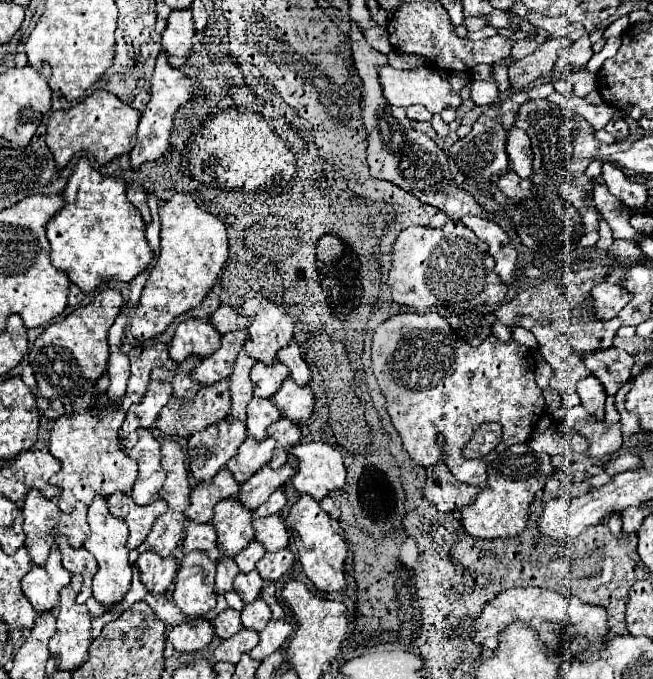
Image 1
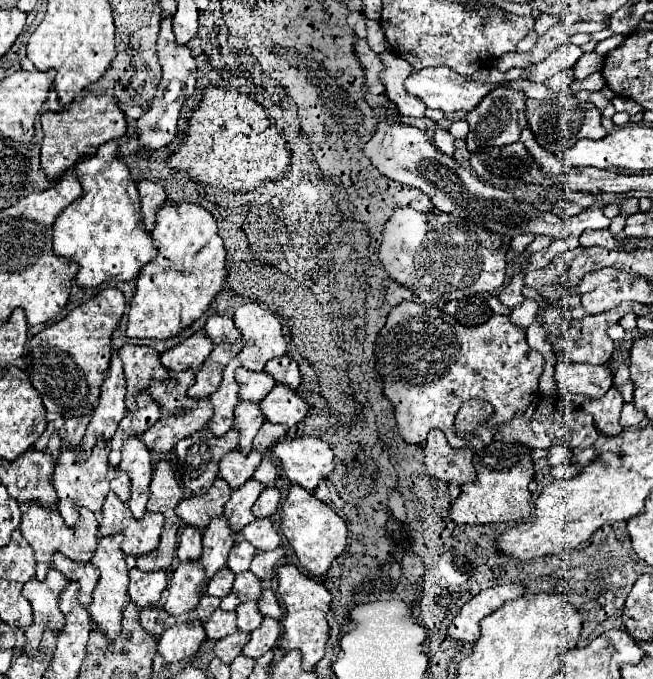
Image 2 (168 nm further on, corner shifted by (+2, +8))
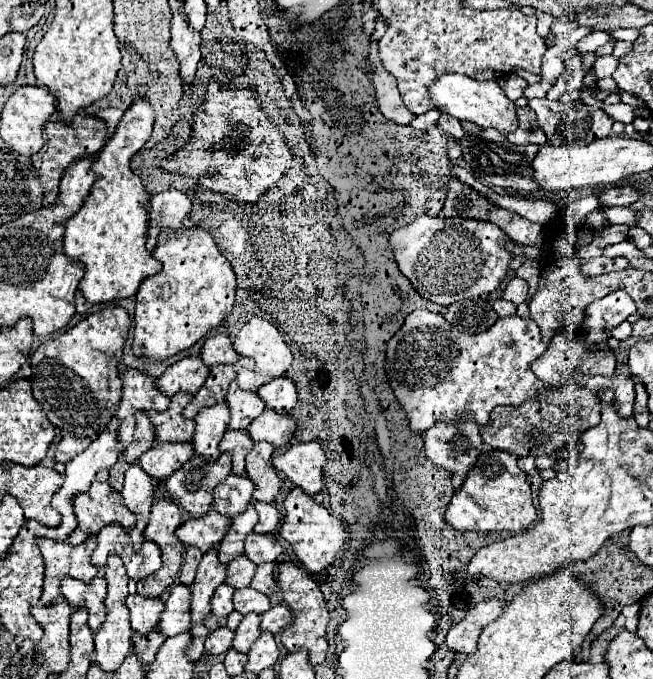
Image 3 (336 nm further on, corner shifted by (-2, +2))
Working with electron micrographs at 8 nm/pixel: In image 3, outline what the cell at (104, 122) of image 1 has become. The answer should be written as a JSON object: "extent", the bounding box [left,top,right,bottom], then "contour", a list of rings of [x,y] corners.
{"extent":[39,116,109,204],"contour":[[[75,116],[75,120],[71,124],[49,122],[45,126],[45,134],[47,134],[47,150],[43,154],[43,164],[41,164],[39,176],[41,176],[41,186],[43,186],[47,202],[55,204],[57,194],[59,194],[59,182],[61,182],[61,176],[65,174],[65,170],[81,158],[97,156],[101,152],[101,148],[105,146],[109,136],[107,136],[105,122],[95,118],[95,116]]]}

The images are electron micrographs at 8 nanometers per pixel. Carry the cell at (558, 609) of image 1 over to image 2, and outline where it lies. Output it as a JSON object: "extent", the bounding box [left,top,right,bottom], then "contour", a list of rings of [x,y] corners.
{"extent":[449,584,525,642],"contour":[[[509,584],[509,586],[495,586],[485,592],[479,592],[473,596],[457,614],[457,618],[449,626],[449,638],[459,642],[477,642],[479,640],[479,620],[487,614],[491,614],[495,608],[505,604],[507,600],[519,598],[525,594],[525,588],[521,584]]]}

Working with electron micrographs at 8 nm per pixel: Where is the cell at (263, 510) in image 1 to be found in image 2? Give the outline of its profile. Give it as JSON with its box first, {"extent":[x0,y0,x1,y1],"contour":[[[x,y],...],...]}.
{"extent":[253,488,281,518],"contour":[[[265,488],[261,492],[261,496],[259,496],[259,500],[253,506],[255,518],[269,518],[269,516],[273,516],[277,512],[279,500],[281,500],[281,494],[279,494],[277,488]]]}

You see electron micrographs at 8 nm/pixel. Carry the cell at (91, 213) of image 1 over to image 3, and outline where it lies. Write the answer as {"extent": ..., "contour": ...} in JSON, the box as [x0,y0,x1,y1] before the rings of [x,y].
{"extent":[63,96,161,302],"contour":[[[139,96],[139,100],[135,100],[135,104],[131,106],[131,110],[125,110],[121,122],[115,128],[115,134],[107,140],[105,148],[99,152],[99,156],[93,160],[91,170],[99,174],[99,180],[91,186],[89,196],[85,198],[81,210],[71,216],[67,220],[65,226],[65,234],[63,234],[63,248],[65,254],[73,260],[79,260],[85,264],[85,276],[79,284],[79,290],[83,292],[83,296],[89,302],[109,302],[115,298],[129,298],[137,292],[139,284],[159,272],[161,264],[159,260],[155,260],[151,256],[151,252],[145,248],[145,240],[147,240],[147,224],[149,224],[149,194],[145,192],[145,186],[141,184],[141,178],[137,174],[133,174],[133,170],[129,168],[129,160],[131,156],[143,148],[143,144],[149,140],[151,130],[153,130],[153,112],[151,106],[147,104],[147,100],[143,100],[143,96]]]}

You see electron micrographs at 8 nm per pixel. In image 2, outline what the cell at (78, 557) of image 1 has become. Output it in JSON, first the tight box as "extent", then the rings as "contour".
{"extent":[53,552,99,608],"contour":[[[61,552],[55,554],[53,568],[59,570],[67,580],[77,582],[81,586],[79,602],[87,608],[91,604],[91,594],[99,582],[99,570],[93,564],[77,564],[77,562],[65,558]]]}

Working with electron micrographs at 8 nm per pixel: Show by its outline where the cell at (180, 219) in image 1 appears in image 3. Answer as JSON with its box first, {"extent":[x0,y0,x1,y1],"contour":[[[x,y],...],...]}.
{"extent":[133,226,237,360],"contour":[[[201,226],[179,230],[163,228],[151,254],[163,264],[163,268],[143,280],[137,290],[133,352],[135,356],[165,360],[191,348],[231,312],[237,280],[231,264],[219,252],[211,234]]]}

